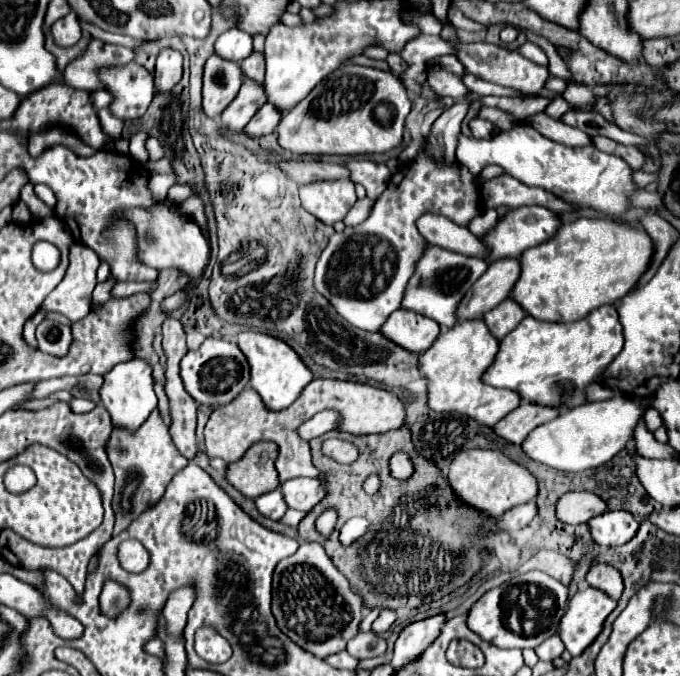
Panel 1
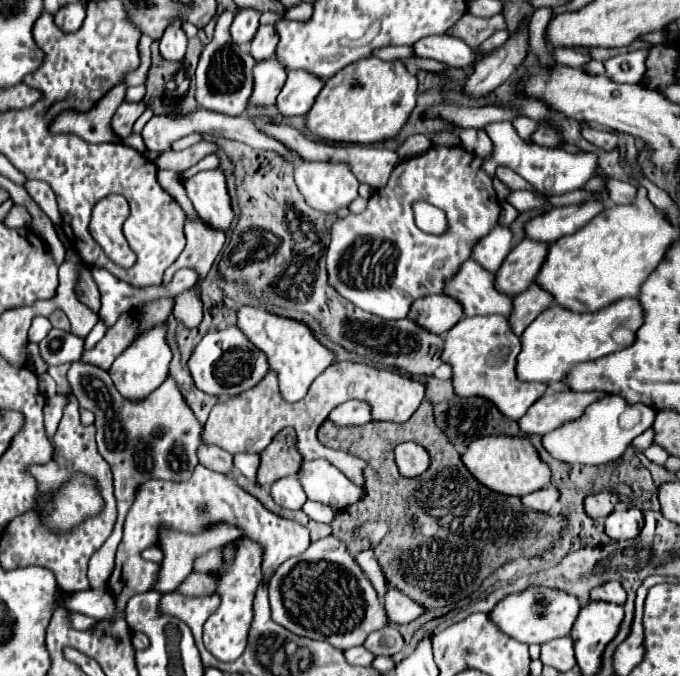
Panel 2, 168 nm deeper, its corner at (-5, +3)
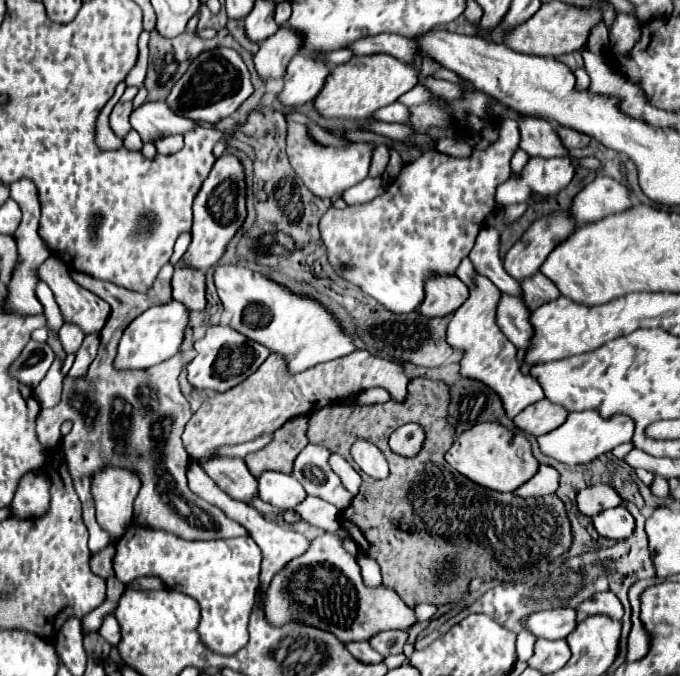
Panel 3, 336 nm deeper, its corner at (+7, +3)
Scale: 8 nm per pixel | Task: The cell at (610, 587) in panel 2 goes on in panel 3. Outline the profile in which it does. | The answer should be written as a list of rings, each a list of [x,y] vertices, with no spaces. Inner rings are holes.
[[[596,593],[594,597],[586,599],[580,607],[578,607],[578,617],[590,617],[590,615],[608,615],[610,619],[620,621],[624,611],[622,611],[622,603],[618,601],[618,597],[614,597],[614,593]]]

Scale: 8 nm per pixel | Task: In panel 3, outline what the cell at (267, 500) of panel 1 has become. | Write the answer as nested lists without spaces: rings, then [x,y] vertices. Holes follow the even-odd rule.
[[[266,471],[260,475],[258,483],[260,483],[258,487],[260,499],[278,509],[294,509],[306,497],[302,485],[292,475],[286,473]]]

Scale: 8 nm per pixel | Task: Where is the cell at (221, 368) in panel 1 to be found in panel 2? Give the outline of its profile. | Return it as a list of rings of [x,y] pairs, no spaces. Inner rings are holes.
[[[226,327],[218,331],[208,331],[204,339],[196,345],[188,367],[196,387],[208,395],[234,397],[242,391],[254,387],[268,373],[268,361],[262,351],[258,351],[236,327]]]

